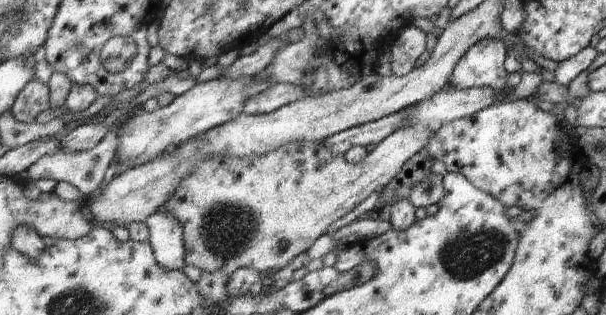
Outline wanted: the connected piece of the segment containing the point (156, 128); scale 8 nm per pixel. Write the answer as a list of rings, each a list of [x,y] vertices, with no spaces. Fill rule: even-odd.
[[[254,75],[254,77],[217,77],[207,82],[196,84],[181,96],[175,96],[173,102],[163,108],[147,112],[139,110],[128,119],[124,127],[118,126],[118,139],[120,147],[117,157],[120,157],[120,165],[141,166],[151,162],[158,155],[169,153],[178,145],[188,142],[200,134],[208,133],[215,127],[230,123],[232,119],[238,119],[238,115],[244,113],[244,103],[262,91],[274,86],[266,75]]]

